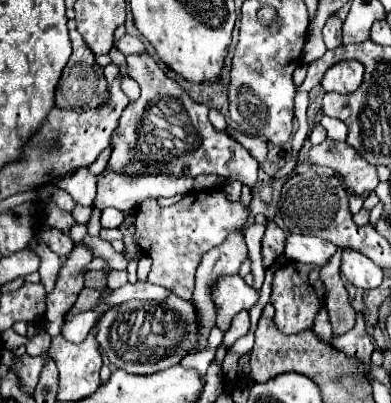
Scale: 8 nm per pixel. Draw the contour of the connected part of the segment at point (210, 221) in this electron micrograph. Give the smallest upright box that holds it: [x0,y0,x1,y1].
[136,189,250,301]

